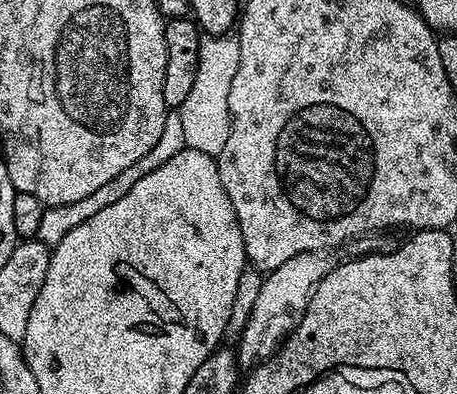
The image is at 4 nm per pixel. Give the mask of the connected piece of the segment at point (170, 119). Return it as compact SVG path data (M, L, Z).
M177 111L168 112L165 127L161 131L161 139L157 139L157 143L153 147L153 151L149 151L149 155L137 159L137 163L133 163L133 167L121 171L121 175L117 175L117 179L109 179L109 183L104 183L98 191L93 191L93 195L85 195L85 199L77 199L77 203L46 206L41 215L41 224L37 227L37 239L49 247L61 243L61 239L65 239L65 235L69 235L69 231L73 231L73 227L85 223L85 219L90 219L91 216L97 215L97 211L109 207L109 203L117 203L117 199L125 196L129 187L133 187L133 183L140 181L141 175L149 175L149 171L161 167L161 163L166 163L168 159L173 159L173 155L177 155L184 147L185 130L181 127L181 115Z

